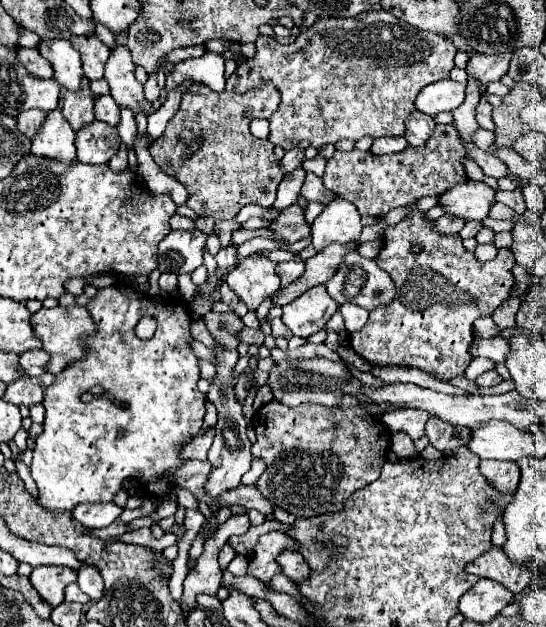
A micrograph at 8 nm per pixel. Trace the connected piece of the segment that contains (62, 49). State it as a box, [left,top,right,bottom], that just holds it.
[36,38,82,90]

